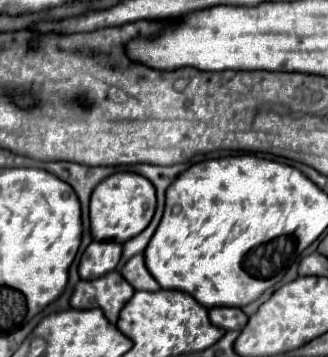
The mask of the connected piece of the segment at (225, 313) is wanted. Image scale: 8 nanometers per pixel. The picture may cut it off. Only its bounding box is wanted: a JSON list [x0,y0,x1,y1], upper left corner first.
[210,306,248,330]

